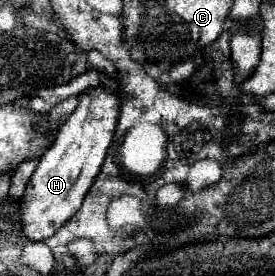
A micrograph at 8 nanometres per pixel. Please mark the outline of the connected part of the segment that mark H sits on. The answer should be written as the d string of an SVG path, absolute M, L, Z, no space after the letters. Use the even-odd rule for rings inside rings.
M86 89L80 95L80 103L76 111L68 117L66 123L60 125L56 133L56 141L42 155L36 171L32 173L24 197L22 197L22 231L28 241L44 241L52 237L82 205L88 189L96 181L100 167L104 163L106 151L112 143L116 125L120 117L118 95L104 89Z

